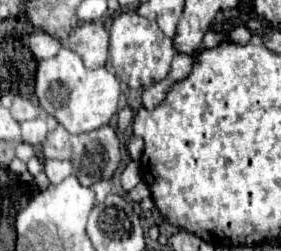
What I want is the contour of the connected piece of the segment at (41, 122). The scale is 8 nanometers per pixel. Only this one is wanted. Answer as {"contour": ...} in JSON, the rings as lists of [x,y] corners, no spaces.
{"contour":[[[42,116],[22,122],[22,138],[24,138],[24,142],[28,142],[32,146],[40,146],[46,132],[48,132],[48,128],[46,128],[46,120]]]}

